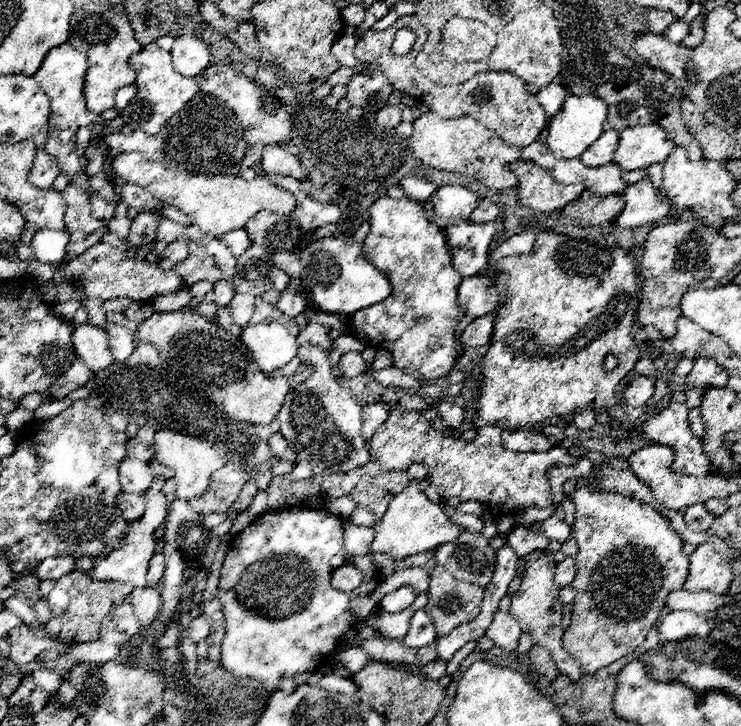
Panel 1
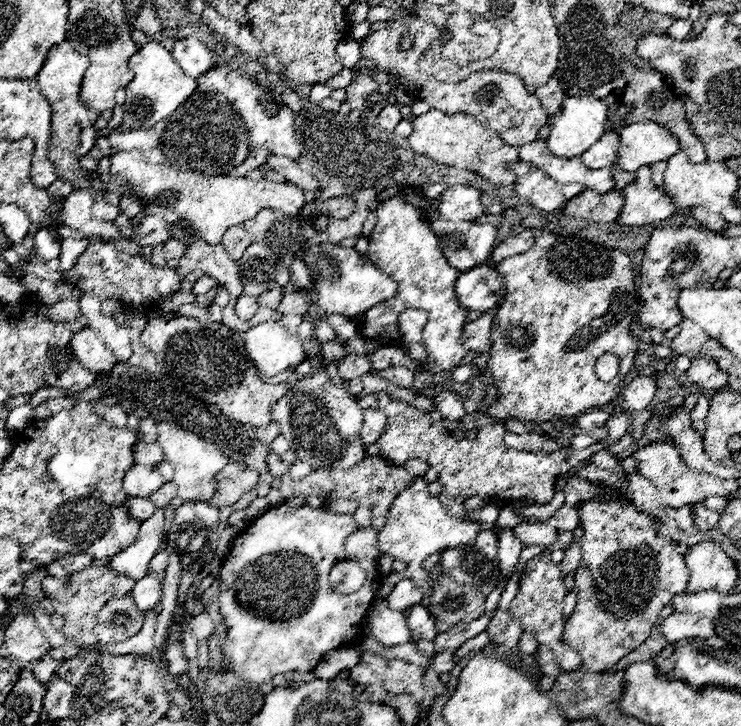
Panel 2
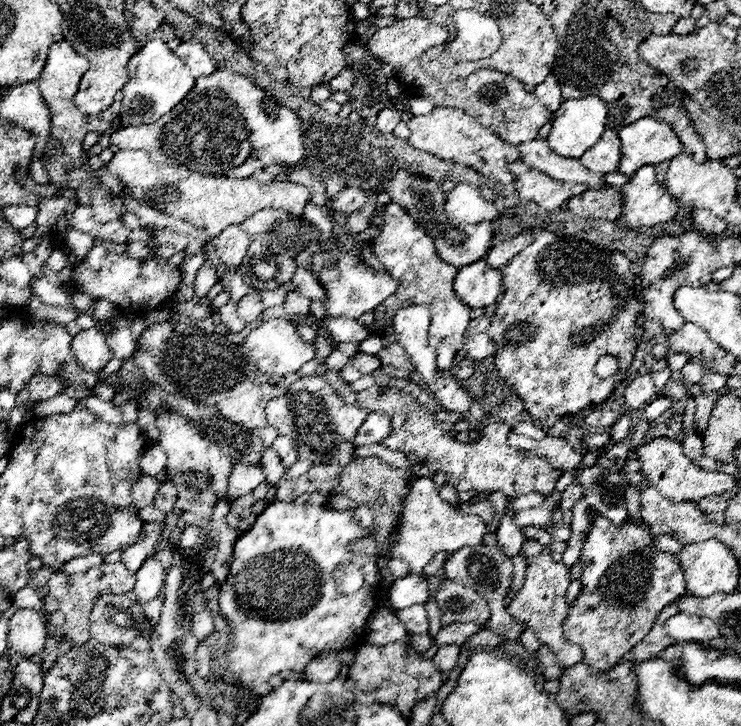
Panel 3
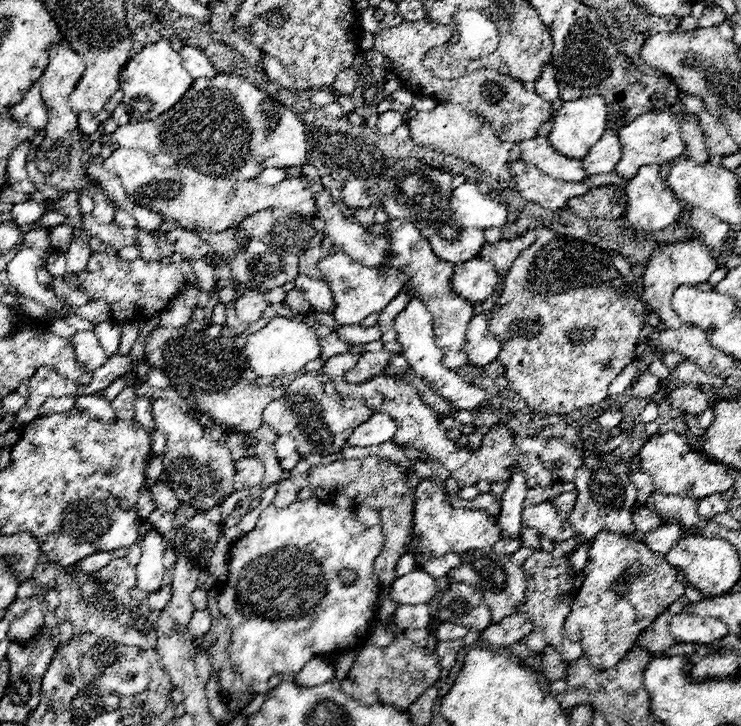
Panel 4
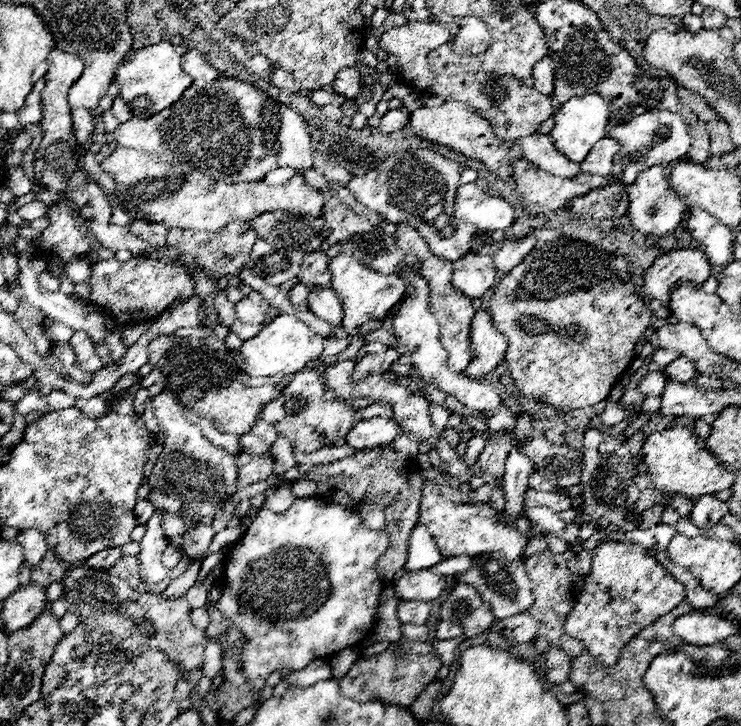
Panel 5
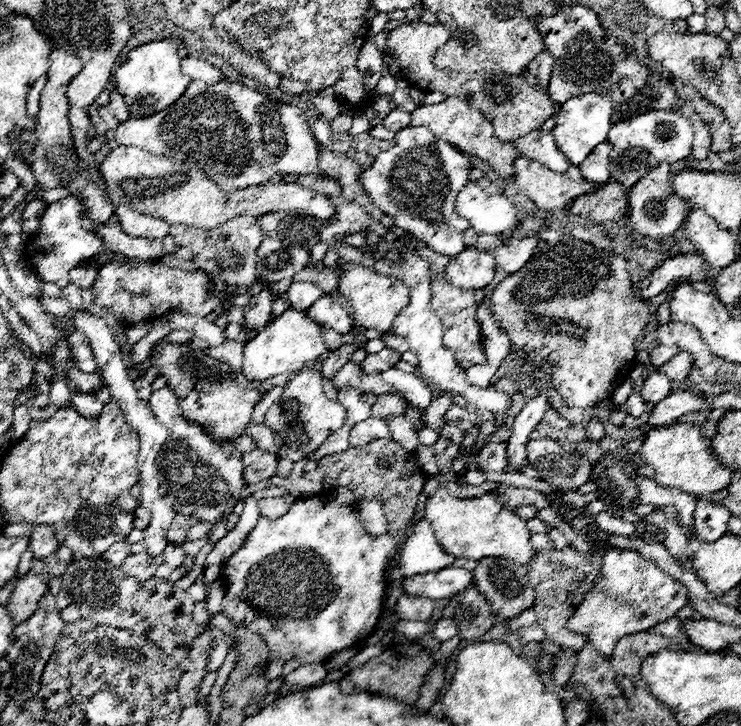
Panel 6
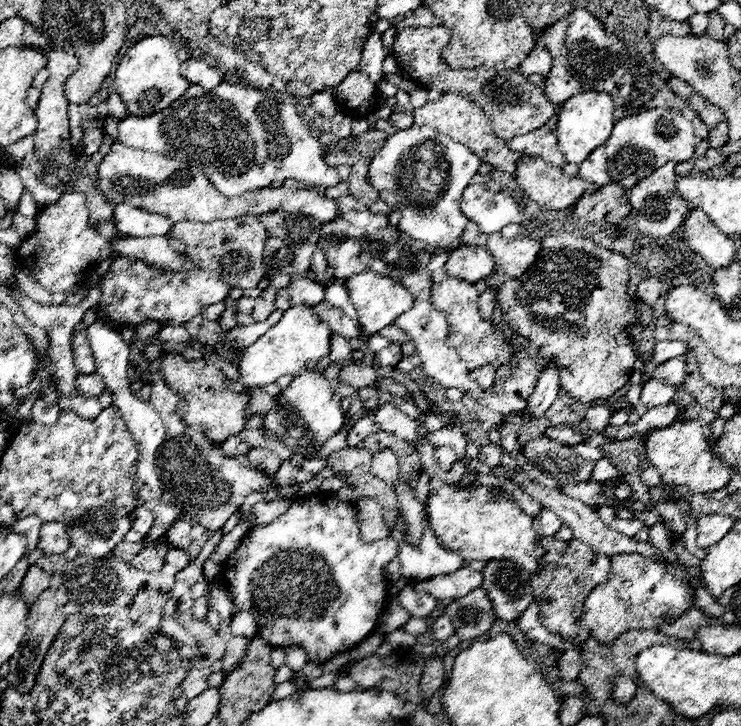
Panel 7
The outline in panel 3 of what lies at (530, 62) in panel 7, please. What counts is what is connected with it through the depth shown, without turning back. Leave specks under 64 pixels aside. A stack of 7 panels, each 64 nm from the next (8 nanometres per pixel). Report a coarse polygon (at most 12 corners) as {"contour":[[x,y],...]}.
{"contour":[[550,74],[534,94],[550,112],[562,104],[558,80]]}

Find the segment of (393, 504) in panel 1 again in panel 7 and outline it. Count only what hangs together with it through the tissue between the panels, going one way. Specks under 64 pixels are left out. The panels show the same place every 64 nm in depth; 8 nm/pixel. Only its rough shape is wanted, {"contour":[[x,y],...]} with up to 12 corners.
{"contour":[[430,486],[428,524],[464,560],[534,572],[534,518],[500,488]]}

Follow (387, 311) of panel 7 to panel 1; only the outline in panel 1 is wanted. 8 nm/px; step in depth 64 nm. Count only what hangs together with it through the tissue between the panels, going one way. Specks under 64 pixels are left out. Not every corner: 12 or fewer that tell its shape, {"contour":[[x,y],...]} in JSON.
{"contour":[[354,234],[300,252],[324,312],[354,314],[390,296]]}

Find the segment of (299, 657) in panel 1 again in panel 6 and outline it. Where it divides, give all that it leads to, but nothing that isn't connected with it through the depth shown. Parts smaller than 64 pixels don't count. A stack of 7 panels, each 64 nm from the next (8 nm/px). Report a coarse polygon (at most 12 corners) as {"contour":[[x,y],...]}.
{"contour":[[302,498],[226,560],[222,614],[300,666],[366,638],[390,534]]}

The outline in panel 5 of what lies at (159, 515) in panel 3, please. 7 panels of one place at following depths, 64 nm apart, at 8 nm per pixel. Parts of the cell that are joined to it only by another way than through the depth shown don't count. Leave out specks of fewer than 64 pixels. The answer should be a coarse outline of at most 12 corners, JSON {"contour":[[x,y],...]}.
{"contour":[[164,514],[164,534],[168,538],[180,536],[186,524],[178,514]]}

